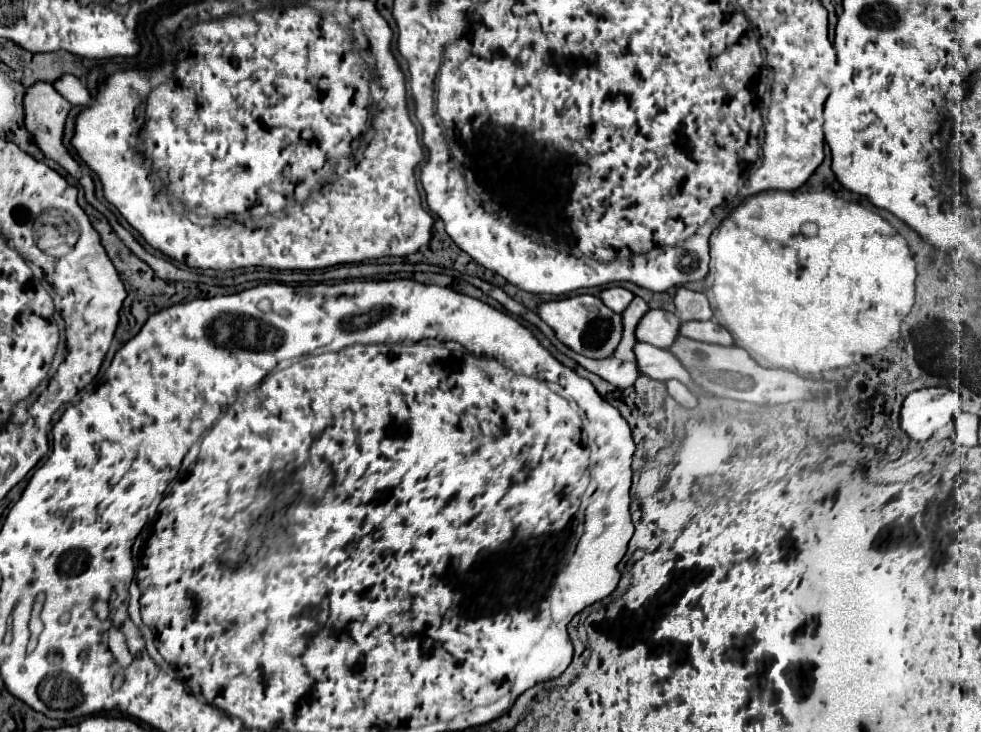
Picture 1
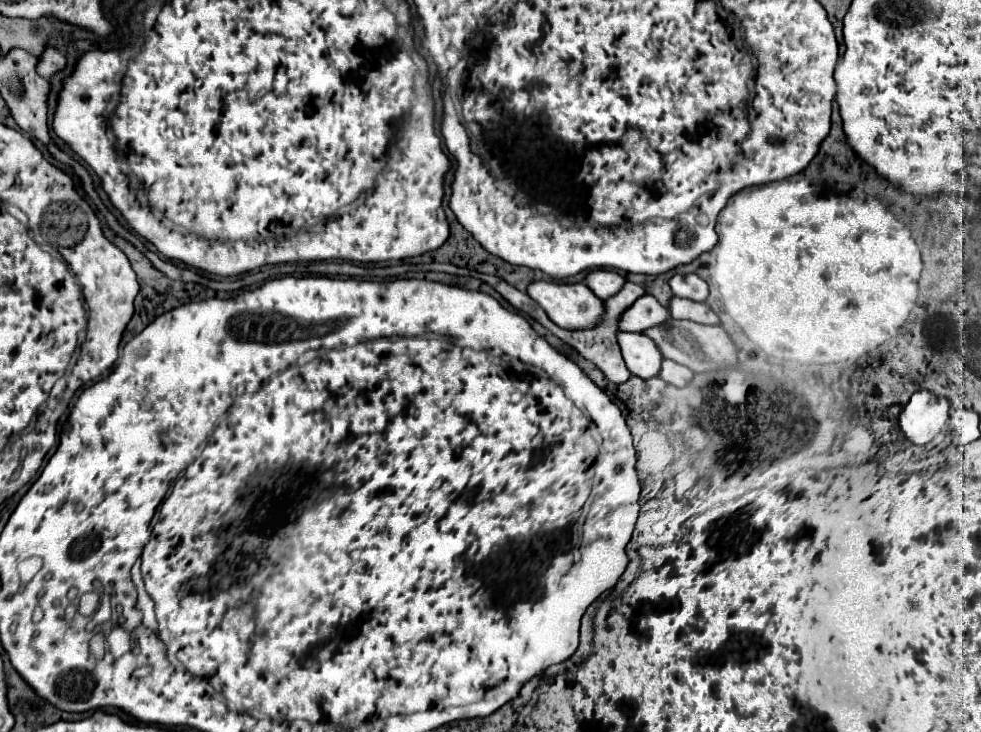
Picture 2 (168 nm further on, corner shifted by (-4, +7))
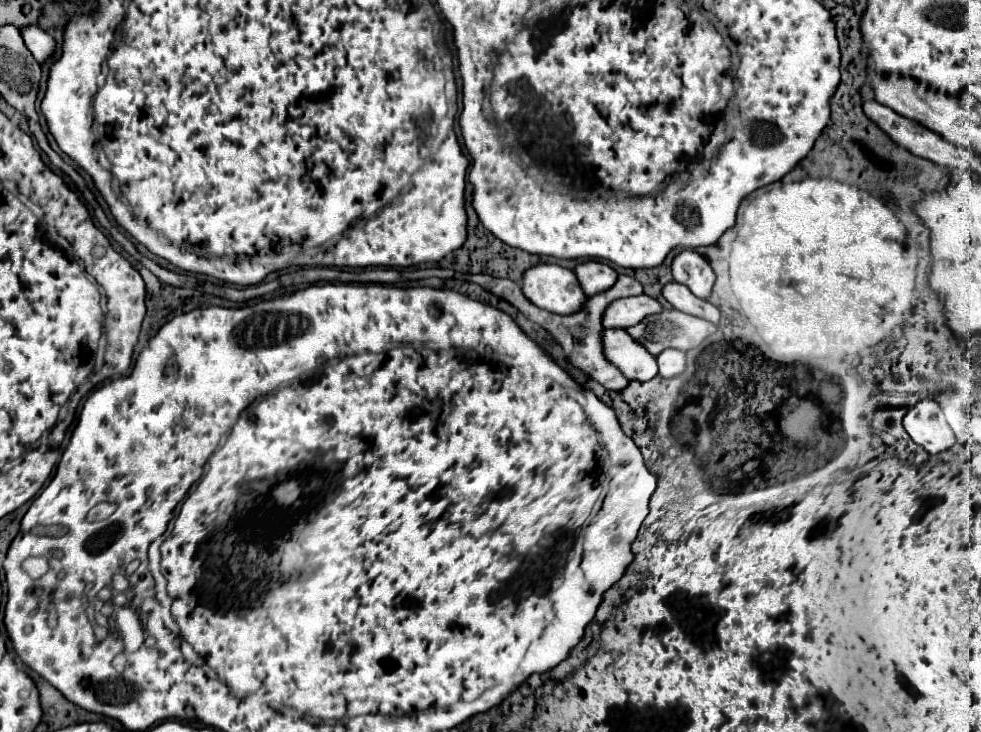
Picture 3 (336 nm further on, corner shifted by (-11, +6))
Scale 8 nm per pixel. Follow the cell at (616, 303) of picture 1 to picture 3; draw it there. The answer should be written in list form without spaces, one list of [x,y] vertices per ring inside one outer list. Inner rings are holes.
[[[582,262],[576,266],[576,276],[582,284],[582,290],[588,296],[596,296],[600,292],[606,292],[608,288],[612,288],[612,284],[616,284],[618,274],[604,262]]]

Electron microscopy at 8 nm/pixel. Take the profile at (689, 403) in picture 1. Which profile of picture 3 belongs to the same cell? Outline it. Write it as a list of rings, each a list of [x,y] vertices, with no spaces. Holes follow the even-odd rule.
[[[664,350],[660,356],[658,356],[658,368],[660,368],[660,376],[680,376],[686,368],[686,354],[680,352],[680,350]]]

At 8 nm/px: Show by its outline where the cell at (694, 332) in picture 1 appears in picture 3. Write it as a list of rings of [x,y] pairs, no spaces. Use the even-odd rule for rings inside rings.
[[[670,282],[670,284],[664,286],[662,294],[680,312],[704,318],[704,320],[708,320],[712,324],[720,322],[720,310],[716,306],[712,306],[708,300],[700,300],[700,298],[692,296],[692,292],[686,286],[682,286],[682,284]]]

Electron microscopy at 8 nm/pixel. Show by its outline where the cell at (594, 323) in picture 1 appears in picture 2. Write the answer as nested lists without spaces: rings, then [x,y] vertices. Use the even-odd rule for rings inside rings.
[[[533,281],[527,285],[527,295],[545,309],[553,323],[565,329],[595,327],[603,315],[603,301],[583,283]]]

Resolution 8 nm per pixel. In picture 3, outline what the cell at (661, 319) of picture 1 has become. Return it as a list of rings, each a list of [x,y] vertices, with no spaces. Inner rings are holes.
[[[640,294],[632,298],[620,298],[606,308],[602,324],[604,328],[630,328],[634,324],[640,324],[640,320],[644,320],[646,316],[660,312],[662,304],[652,296]]]

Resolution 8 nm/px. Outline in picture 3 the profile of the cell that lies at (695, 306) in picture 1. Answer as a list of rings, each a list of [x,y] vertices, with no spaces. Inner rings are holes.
[[[682,250],[672,262],[672,274],[678,284],[688,286],[694,296],[708,298],[714,286],[714,272],[706,258],[694,250]]]

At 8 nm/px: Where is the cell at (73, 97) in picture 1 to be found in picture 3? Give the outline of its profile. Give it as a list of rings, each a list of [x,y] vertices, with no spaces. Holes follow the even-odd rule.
[[[28,26],[28,28],[22,28],[22,38],[26,42],[26,48],[32,52],[34,60],[42,66],[56,50],[56,40],[46,34],[40,26]]]

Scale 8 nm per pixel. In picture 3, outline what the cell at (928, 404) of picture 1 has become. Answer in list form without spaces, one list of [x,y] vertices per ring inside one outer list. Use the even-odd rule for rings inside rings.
[[[920,400],[912,406],[904,416],[904,430],[930,454],[948,450],[956,442],[954,432],[946,426],[940,404],[934,400]]]

